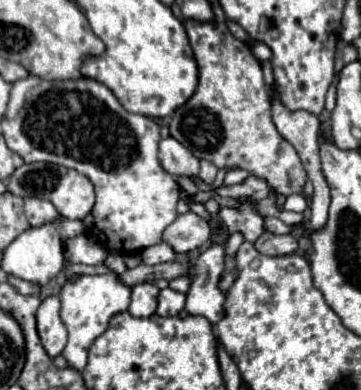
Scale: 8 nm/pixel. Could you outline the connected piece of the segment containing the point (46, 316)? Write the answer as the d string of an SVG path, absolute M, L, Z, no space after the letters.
M48 296L42 300L38 312L36 312L36 322L38 322L38 334L42 340L44 350L56 358L62 354L66 342L68 342L68 334L66 334L66 326L60 318L60 300L58 296Z

